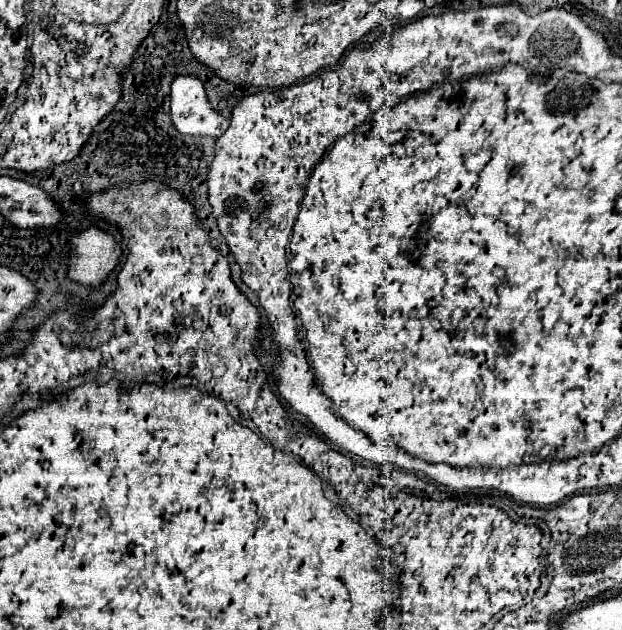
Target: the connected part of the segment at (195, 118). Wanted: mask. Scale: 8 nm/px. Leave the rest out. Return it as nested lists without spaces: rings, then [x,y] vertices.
[[[179,75],[171,85],[171,123],[181,135],[207,137],[219,137],[229,127],[229,119],[213,111],[203,83],[191,75]]]

